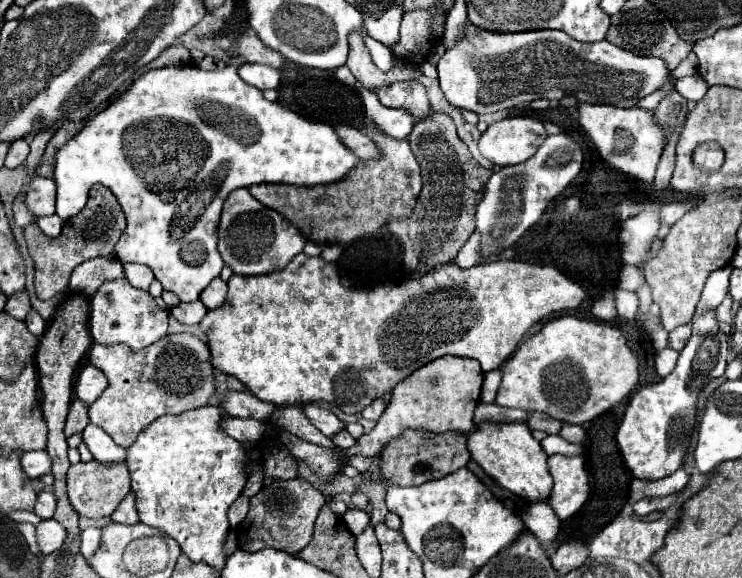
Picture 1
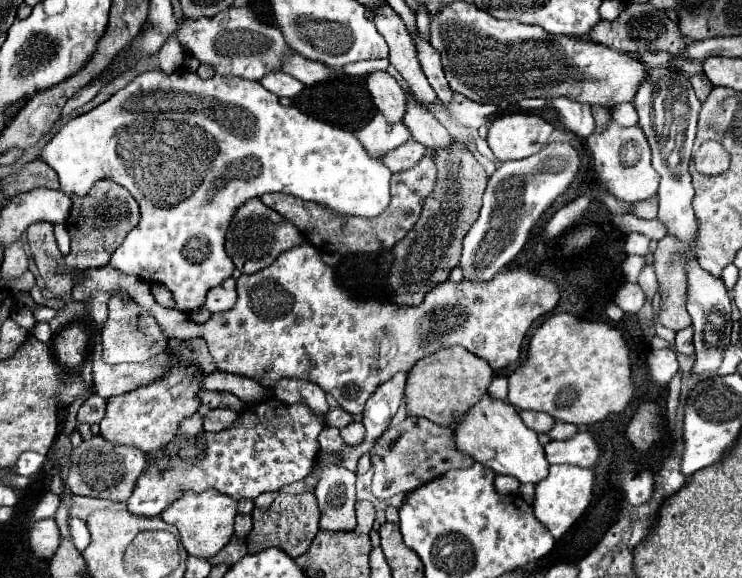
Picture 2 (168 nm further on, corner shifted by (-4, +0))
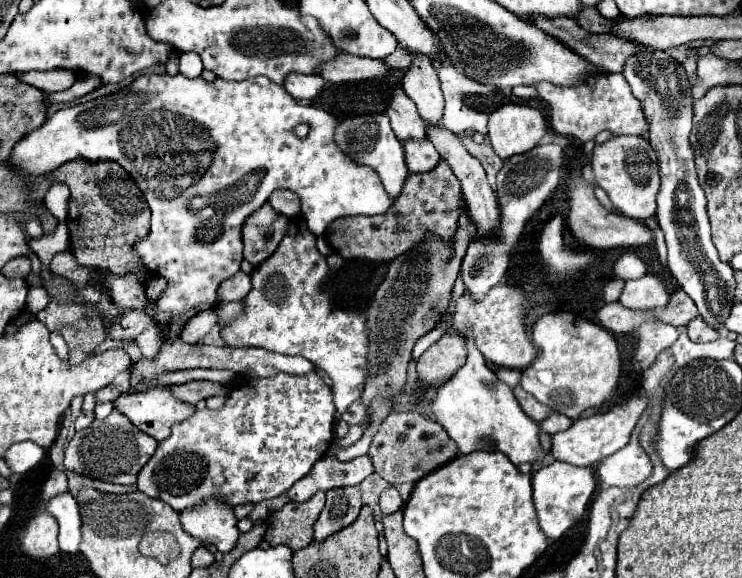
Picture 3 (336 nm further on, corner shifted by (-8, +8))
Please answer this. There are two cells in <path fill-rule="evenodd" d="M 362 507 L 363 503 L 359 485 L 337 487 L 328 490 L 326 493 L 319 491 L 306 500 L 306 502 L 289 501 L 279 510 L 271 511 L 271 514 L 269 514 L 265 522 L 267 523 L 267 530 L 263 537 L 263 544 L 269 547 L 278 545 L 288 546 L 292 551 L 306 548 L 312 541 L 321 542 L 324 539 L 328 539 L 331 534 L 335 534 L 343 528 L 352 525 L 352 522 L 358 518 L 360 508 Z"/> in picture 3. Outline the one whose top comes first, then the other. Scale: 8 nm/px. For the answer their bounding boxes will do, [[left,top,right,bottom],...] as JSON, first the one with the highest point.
[[314,485,363,542],[263,491,326,551]]

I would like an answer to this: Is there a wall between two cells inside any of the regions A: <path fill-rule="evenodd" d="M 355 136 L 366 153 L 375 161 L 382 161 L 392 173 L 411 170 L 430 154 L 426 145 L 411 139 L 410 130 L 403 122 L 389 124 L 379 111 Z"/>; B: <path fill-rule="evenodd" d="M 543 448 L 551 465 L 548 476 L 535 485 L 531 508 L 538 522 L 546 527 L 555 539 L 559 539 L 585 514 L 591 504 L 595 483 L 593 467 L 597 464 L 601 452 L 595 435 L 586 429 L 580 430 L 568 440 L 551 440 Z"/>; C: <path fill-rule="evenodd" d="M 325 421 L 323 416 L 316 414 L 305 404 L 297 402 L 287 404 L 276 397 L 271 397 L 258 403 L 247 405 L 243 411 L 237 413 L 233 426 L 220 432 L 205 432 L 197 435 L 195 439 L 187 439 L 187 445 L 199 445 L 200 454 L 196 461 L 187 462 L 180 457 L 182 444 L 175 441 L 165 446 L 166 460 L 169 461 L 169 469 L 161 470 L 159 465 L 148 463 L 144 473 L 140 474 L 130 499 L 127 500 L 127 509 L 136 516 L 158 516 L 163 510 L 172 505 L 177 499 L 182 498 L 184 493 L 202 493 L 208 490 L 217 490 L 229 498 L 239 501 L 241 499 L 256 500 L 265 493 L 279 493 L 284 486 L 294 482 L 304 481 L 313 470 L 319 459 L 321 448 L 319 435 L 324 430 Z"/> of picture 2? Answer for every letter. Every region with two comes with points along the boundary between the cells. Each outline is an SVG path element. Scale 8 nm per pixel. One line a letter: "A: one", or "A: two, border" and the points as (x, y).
A: two, border (411, 139), (407, 139), (386, 153), (381, 160)
B: two, border (551, 465), (568, 463), (592, 469)
C: one

